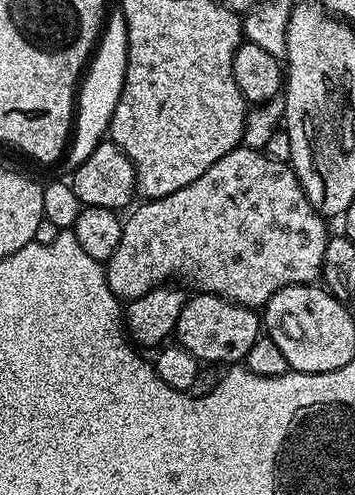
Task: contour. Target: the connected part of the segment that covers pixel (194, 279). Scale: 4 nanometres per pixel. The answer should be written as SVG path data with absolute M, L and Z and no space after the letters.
M245 145L236 146L220 157L216 165L200 173L192 185L184 185L184 189L176 189L168 197L139 202L129 212L131 215L125 216L120 245L116 245L116 253L104 264L106 284L112 293L122 301L144 297L144 293L177 280L174 278L179 275L187 288L195 287L192 288L195 292L219 295L240 306L262 309L280 289L297 283L313 284L322 274L327 220L312 209L293 166L266 153Z

